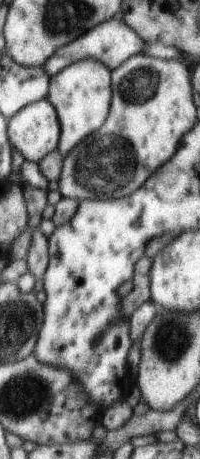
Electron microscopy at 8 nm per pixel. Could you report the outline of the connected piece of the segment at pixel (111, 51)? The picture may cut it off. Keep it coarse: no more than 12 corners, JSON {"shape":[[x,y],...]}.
{"shape":[[110,18],[59,47],[43,63],[52,77],[92,58],[112,71],[140,54],[143,39]]}

